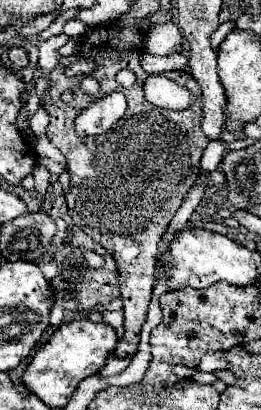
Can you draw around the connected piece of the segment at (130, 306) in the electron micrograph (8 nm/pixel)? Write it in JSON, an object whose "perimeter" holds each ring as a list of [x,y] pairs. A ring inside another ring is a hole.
{"perimeter":[[[118,21],[90,29],[80,39],[78,53],[62,57],[58,67],[52,71],[52,87],[46,95],[46,107],[52,117],[48,125],[48,139],[64,153],[72,177],[72,187],[66,193],[68,213],[74,225],[84,229],[114,255],[120,271],[124,337],[118,341],[114,357],[126,359],[138,351],[140,329],[146,321],[152,285],[156,281],[158,243],[174,213],[180,209],[186,193],[200,175],[200,157],[210,139],[202,131],[202,91],[196,79],[192,79],[192,93],[194,97],[200,97],[200,103],[196,101],[186,111],[154,109],[142,93],[142,83],[148,77],[138,59],[142,53],[142,35],[132,35],[128,27],[124,27],[124,31],[116,31],[116,25]],[[80,59],[96,63],[92,75],[100,81],[102,91],[120,91],[128,99],[128,111],[124,117],[106,133],[96,137],[80,137],[74,129],[74,119],[88,107],[88,95],[78,89],[80,77],[66,75],[66,67]],[[120,69],[132,69],[136,73],[138,79],[134,87],[124,89],[116,83],[116,73]],[[64,91],[74,91],[74,101],[64,103],[60,99],[60,93]]]}

